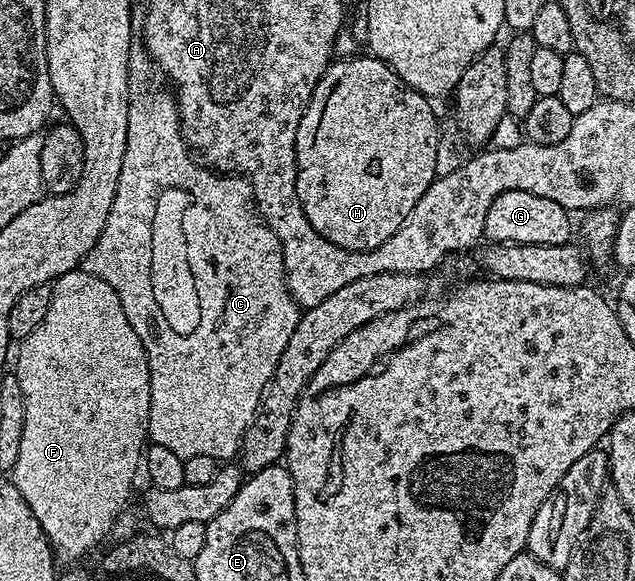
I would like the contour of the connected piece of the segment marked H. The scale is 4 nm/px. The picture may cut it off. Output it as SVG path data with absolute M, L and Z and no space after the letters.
M379 57L344 58L341 62L339 59L326 68L326 72L312 90L296 133L298 200L302 204L302 212L306 212L306 220L310 220L310 224L314 224L314 232L318 232L323 238L330 240L330 244L338 244L338 248L373 250L386 244L386 240L390 240L390 236L394 236L394 232L398 232L398 228L402 228L404 221L414 212L414 204L418 204L418 200L422 200L422 192L426 192L426 188L430 188L430 184L438 177L436 161L442 135L440 135L440 126L436 123L436 114L432 111L432 106L433 103L429 99L414 88L407 86L385 62L380 61Z

